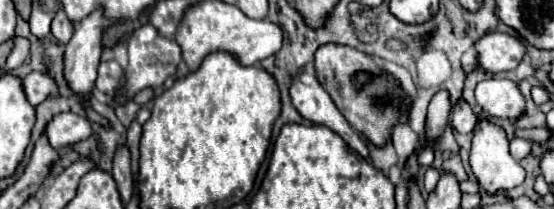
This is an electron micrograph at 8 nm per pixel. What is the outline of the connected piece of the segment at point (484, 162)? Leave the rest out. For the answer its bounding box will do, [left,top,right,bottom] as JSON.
[470,118,526,192]

